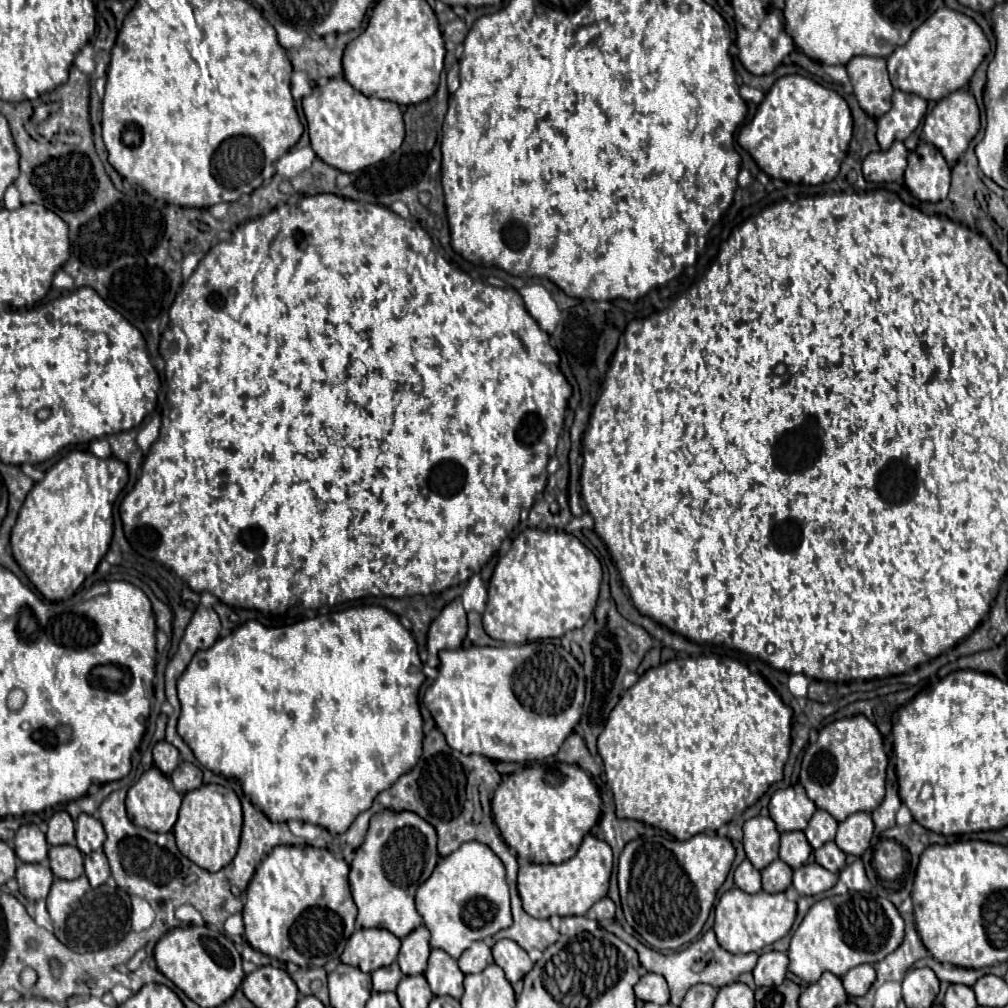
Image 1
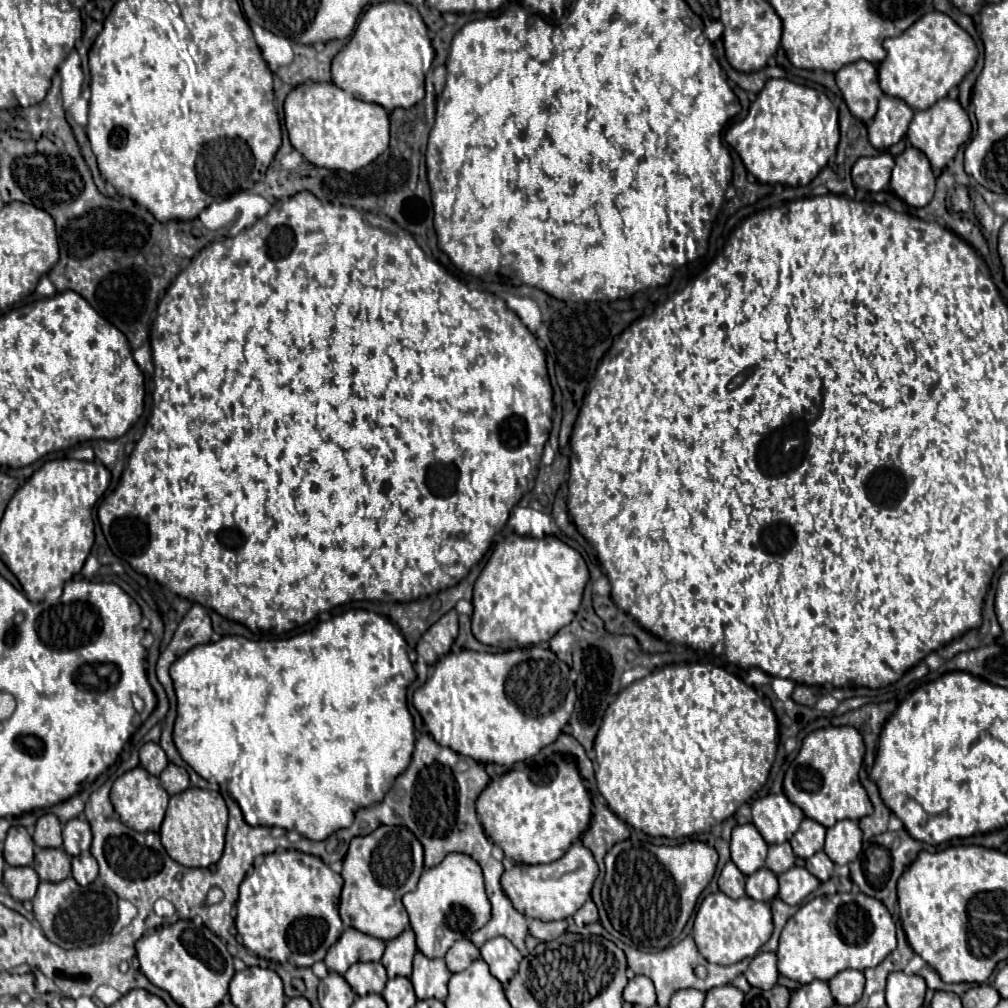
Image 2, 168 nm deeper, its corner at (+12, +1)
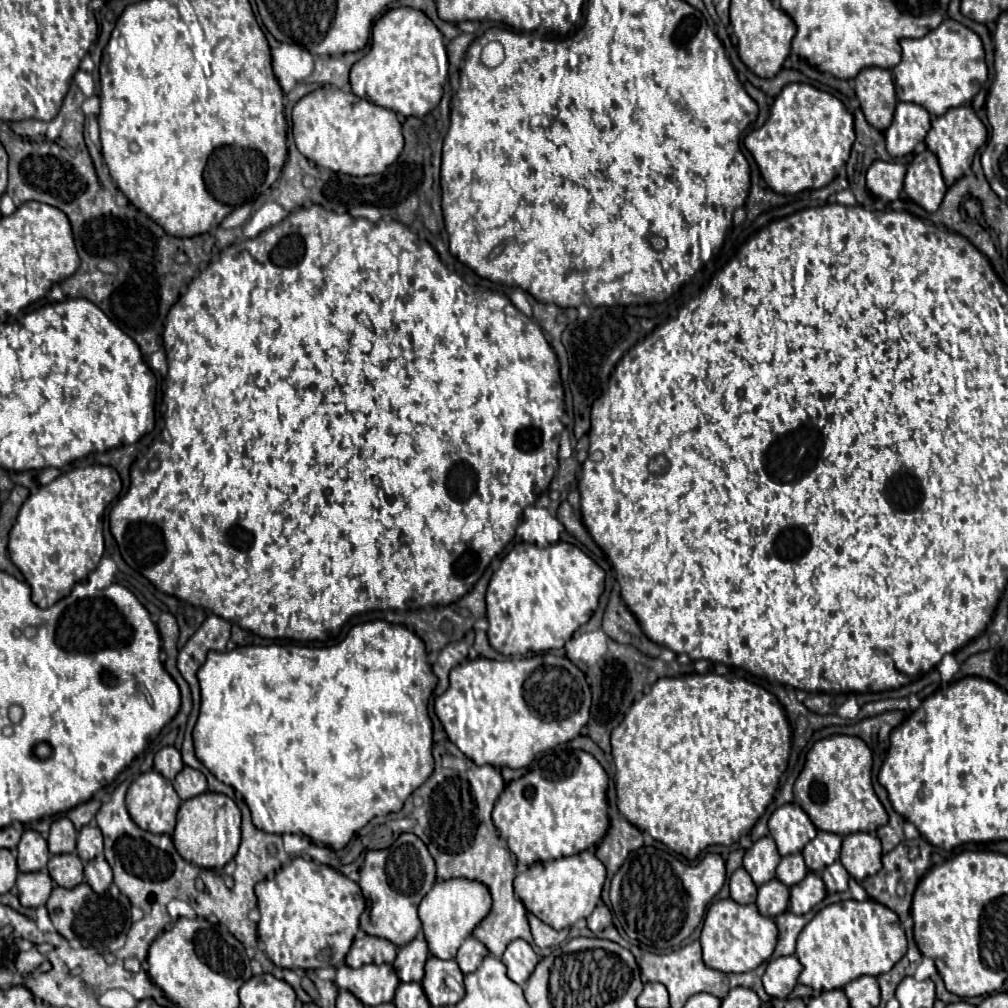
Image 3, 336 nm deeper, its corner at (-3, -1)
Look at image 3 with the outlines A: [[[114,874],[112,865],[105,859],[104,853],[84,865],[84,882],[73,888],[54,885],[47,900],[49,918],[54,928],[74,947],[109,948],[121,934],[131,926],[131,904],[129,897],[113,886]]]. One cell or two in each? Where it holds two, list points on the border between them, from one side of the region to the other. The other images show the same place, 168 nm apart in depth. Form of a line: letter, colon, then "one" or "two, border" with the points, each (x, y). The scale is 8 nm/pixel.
A: two, border (84, 881), (98, 892), (102, 892), (112, 886)

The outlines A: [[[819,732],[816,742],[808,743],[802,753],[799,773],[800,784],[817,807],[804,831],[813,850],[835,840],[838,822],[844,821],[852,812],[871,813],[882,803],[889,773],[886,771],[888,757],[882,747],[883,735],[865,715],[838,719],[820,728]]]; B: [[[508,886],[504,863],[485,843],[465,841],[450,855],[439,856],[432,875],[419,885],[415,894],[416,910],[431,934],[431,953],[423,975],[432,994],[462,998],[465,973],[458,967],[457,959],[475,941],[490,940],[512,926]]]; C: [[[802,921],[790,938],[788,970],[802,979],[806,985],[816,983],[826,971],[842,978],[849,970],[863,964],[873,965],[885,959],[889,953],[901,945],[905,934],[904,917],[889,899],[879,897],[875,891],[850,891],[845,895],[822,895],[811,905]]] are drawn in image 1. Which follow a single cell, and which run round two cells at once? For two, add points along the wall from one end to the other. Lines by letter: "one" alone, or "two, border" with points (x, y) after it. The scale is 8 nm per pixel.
A: two, border (817, 809), (827, 810), (839, 821)
B: two, border (431, 948), (445, 950), (456, 960)
C: one

